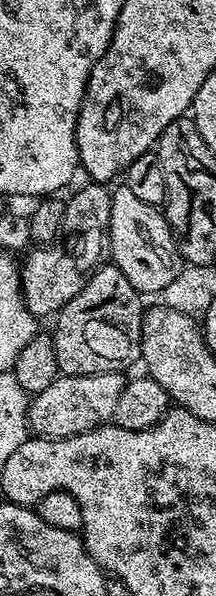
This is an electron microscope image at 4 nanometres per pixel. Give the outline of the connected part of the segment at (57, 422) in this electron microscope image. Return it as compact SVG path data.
M102 372L88 376L64 376L49 382L45 390L34 393L27 406L27 422L35 436L48 438L69 438L73 434L102 428L111 420L113 410L117 410L117 398L127 384L128 377L123 372Z

